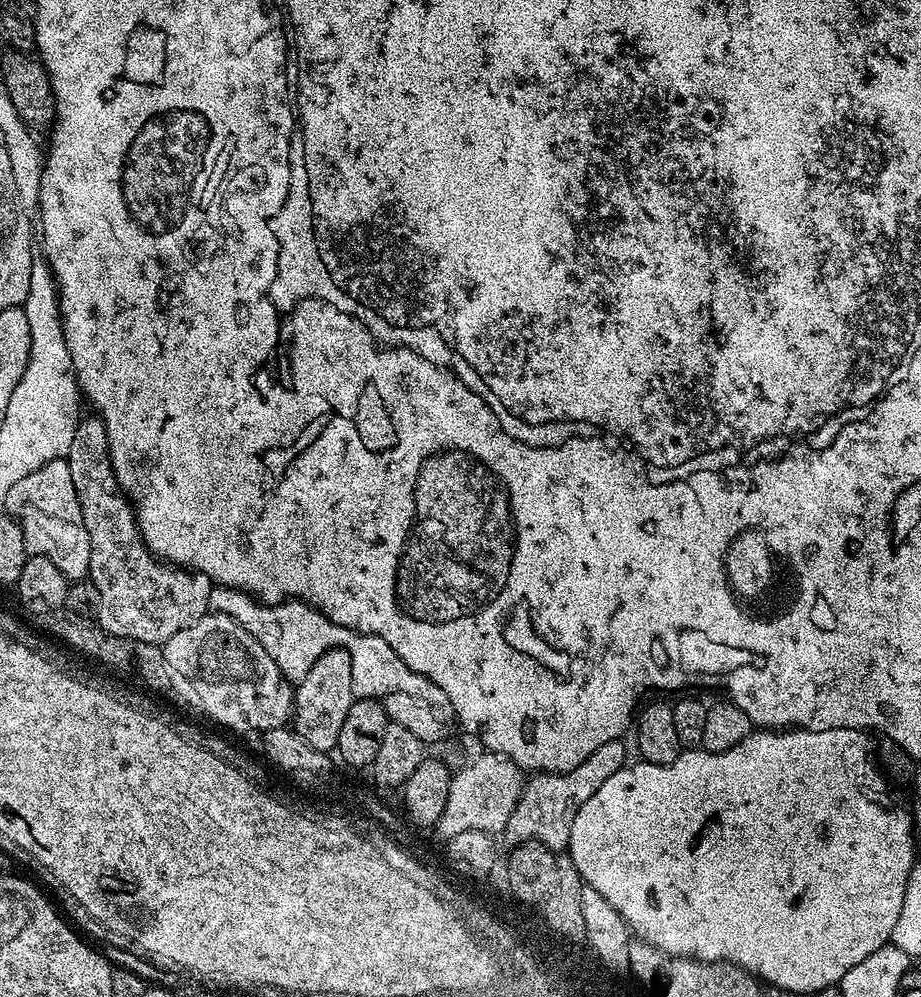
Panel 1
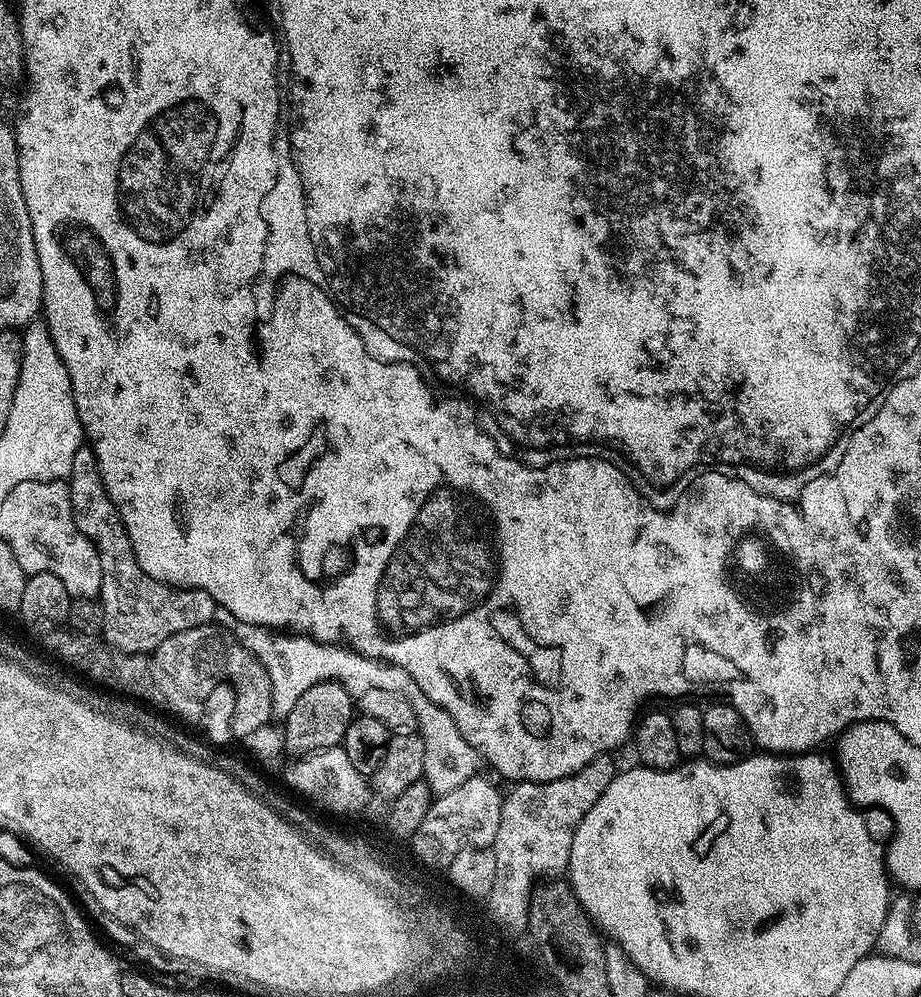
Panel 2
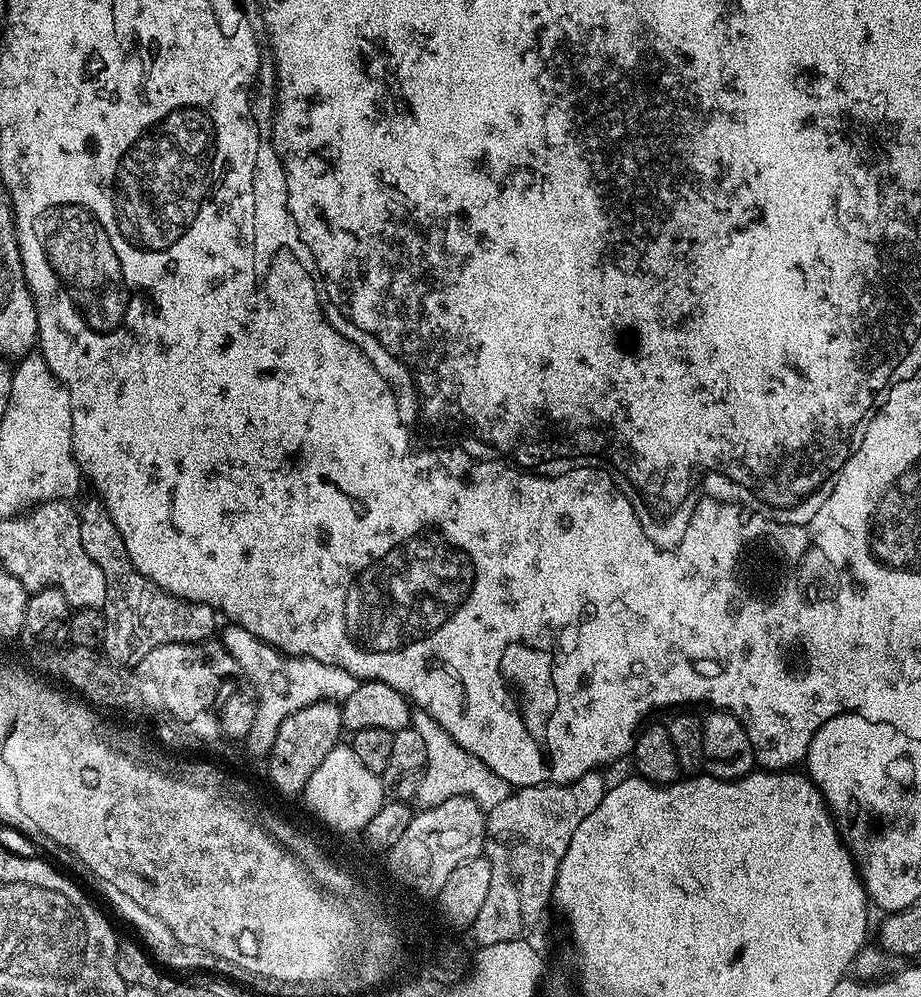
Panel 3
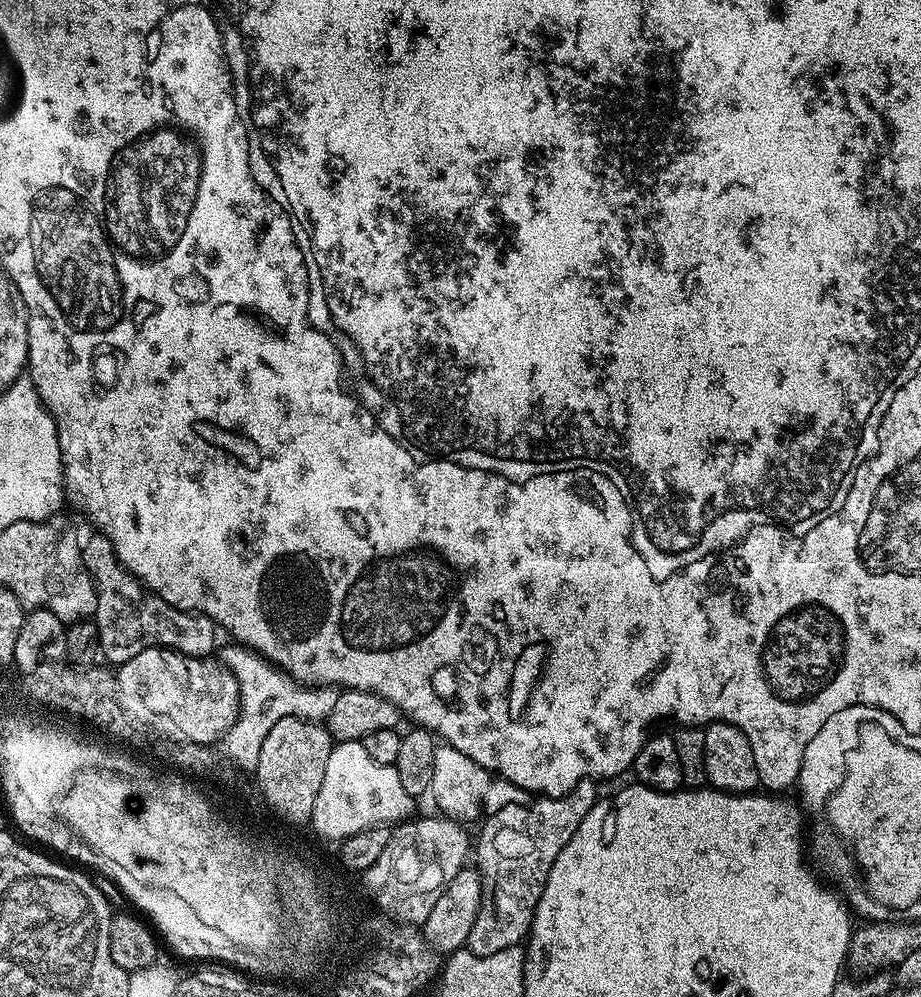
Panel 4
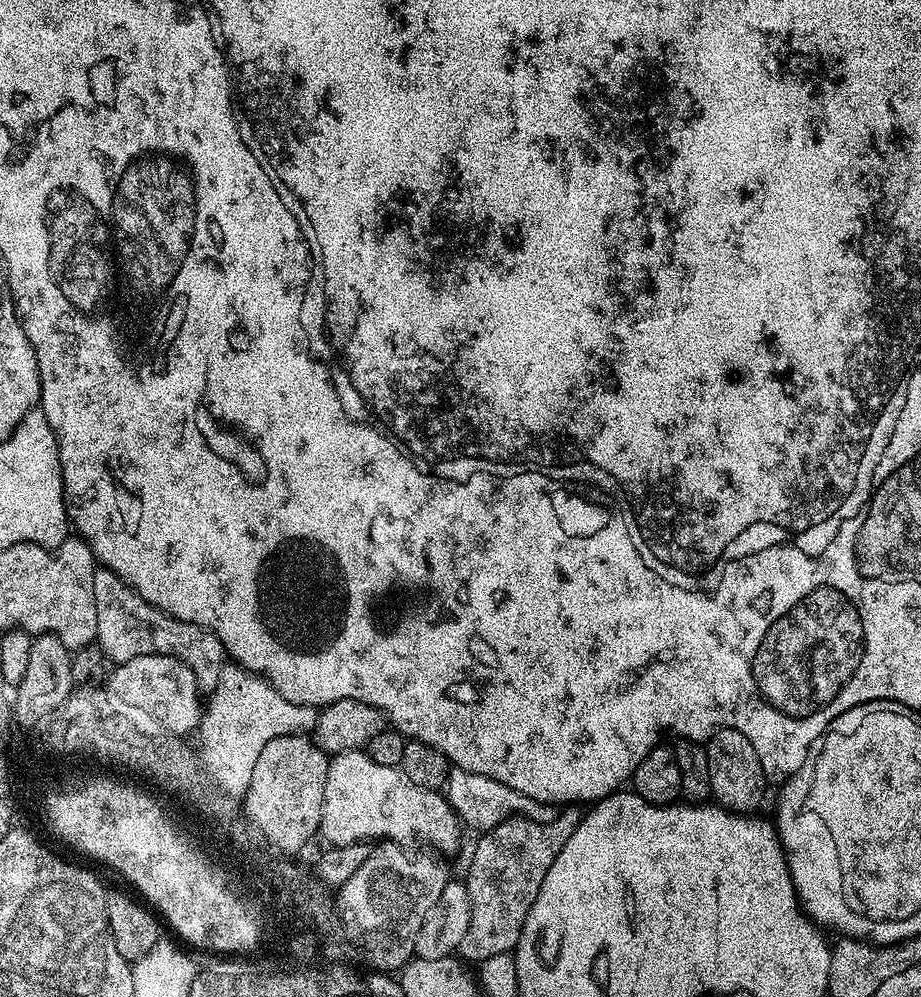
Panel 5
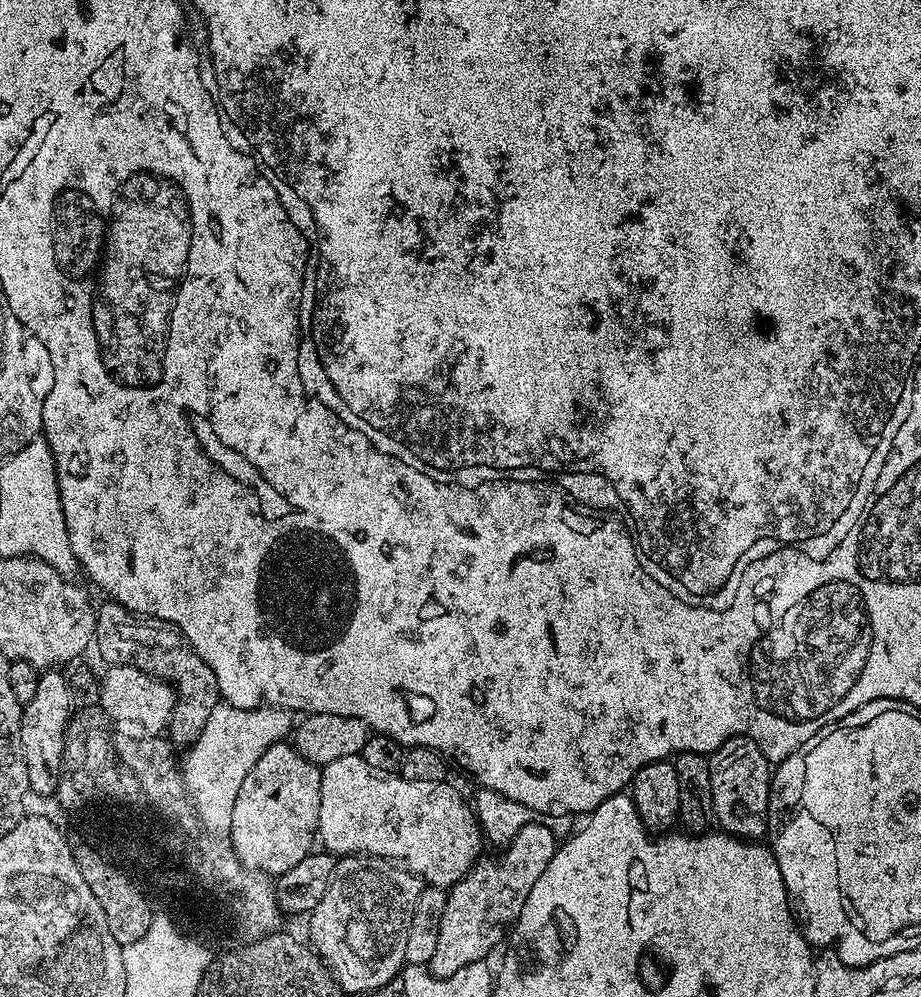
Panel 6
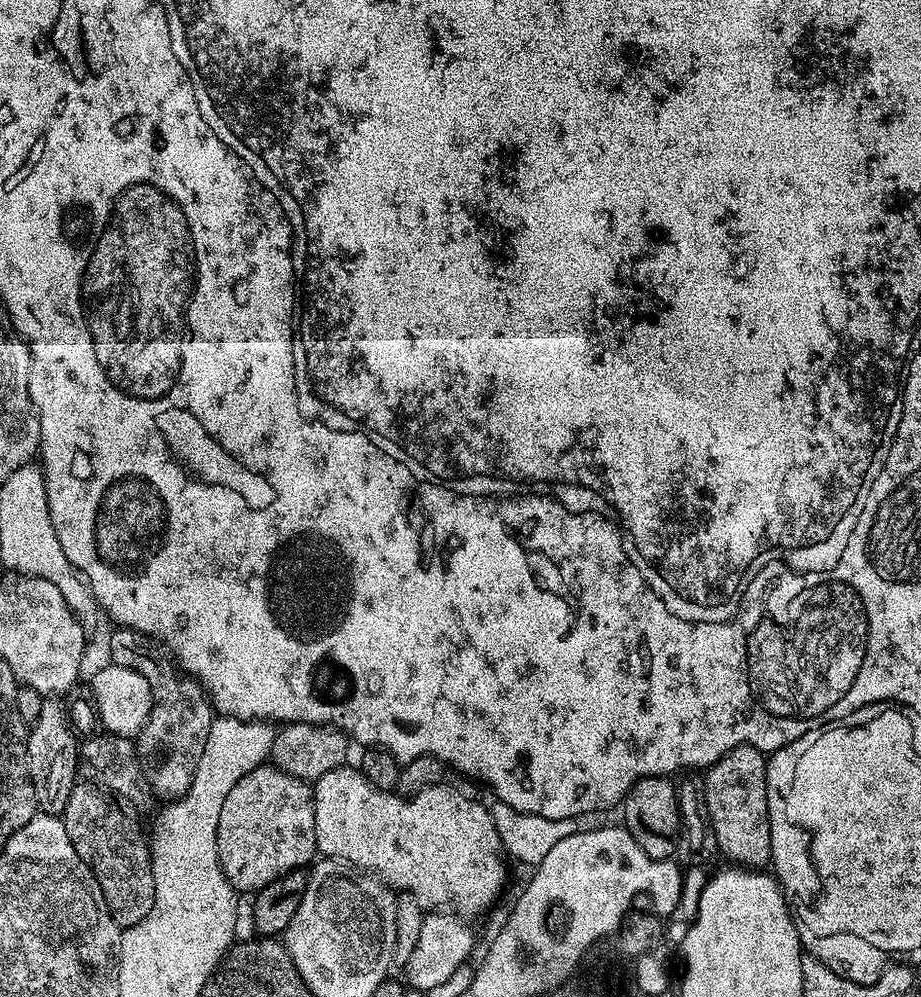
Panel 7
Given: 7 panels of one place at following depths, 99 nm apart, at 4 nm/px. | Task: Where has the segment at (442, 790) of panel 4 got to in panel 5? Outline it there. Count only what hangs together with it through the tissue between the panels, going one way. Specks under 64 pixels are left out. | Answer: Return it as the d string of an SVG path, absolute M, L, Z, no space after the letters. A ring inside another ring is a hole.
M456 766L449 771L446 781L446 795L452 809L465 825L477 828L477 833L487 834L494 826L506 822L512 816L525 816L534 822L550 822L558 812L551 804L543 804L534 798L526 798L526 794L518 794L510 786L498 782L494 778L486 778L482 774L467 772L462 766Z

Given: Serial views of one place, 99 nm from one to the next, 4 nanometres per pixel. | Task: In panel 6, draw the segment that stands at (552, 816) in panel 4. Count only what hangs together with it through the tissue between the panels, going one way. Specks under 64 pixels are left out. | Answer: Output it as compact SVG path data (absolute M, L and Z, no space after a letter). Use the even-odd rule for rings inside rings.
M533 822L518 832L501 851L504 853L497 860L477 860L476 865L457 884L452 885L448 892L448 901L442 910L442 922L438 926L438 946L434 949L434 958L430 958L426 966L428 971L436 977L450 976L468 963L487 961L491 952L496 947L501 947L506 929L516 923L518 914L522 914L526 897L530 895L530 890L534 890L534 882L542 878L542 870L546 870L550 858L554 858L557 847L558 839L556 840L555 834L539 822Z

